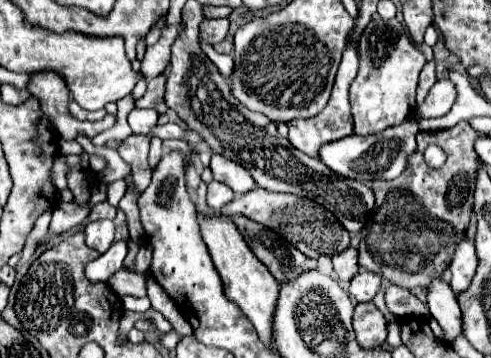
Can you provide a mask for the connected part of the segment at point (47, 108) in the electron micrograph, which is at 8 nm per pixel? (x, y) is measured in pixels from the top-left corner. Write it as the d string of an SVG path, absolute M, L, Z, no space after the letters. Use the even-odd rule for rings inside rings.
M41 72L33 74L29 82L29 92L39 100L43 114L53 122L55 130L65 138L65 140L75 140L77 134L85 134L87 138L95 138L99 132L111 128L117 122L115 116L107 114L99 122L79 122L75 120L69 110L69 90L63 82L63 78L55 72Z

